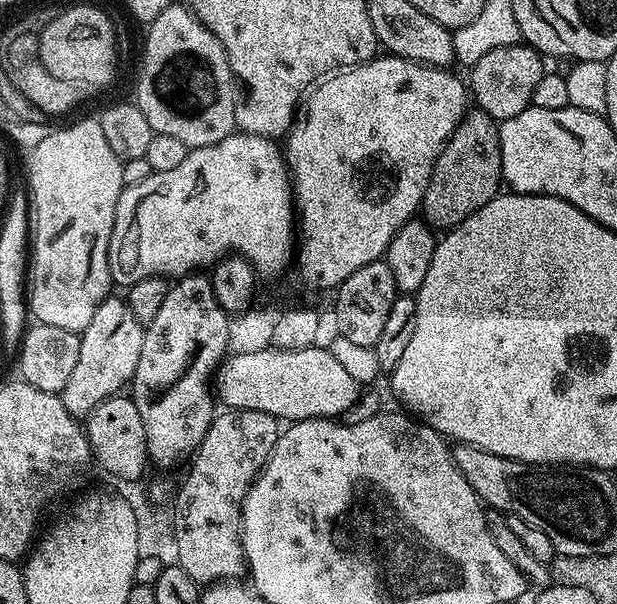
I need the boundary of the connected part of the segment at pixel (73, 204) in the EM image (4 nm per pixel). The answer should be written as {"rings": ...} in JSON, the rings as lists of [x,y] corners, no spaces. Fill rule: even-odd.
{"rings":[[[94,117],[87,118],[84,122],[75,122],[72,126],[67,126],[64,130],[55,128],[51,136],[46,137],[37,144],[34,150],[30,151],[27,162],[27,184],[30,203],[30,235],[29,235],[29,314],[34,321],[41,326],[52,326],[53,328],[65,328],[69,332],[79,334],[85,328],[89,328],[89,320],[93,320],[93,312],[112,293],[113,283],[109,272],[109,240],[111,239],[111,229],[115,219],[115,209],[117,200],[121,196],[125,179],[123,179],[124,163],[113,154],[109,148],[108,141],[101,130],[101,124]]]}

